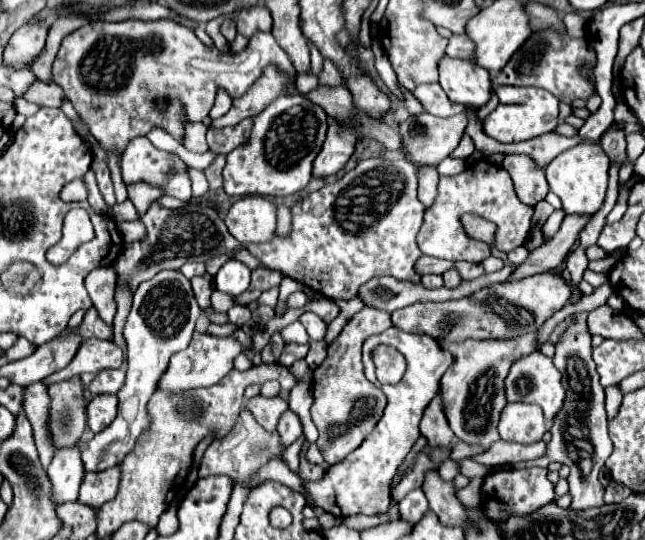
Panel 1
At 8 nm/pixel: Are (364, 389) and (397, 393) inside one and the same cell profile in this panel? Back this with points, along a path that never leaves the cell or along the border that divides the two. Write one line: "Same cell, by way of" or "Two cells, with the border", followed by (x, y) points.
Two cells, with the border (360, 444), (366, 439), (368, 434), (372, 433), (380, 418), (382, 418), (387, 404), (386, 395), (365, 375), (363, 345), (369, 337), (373, 336)

